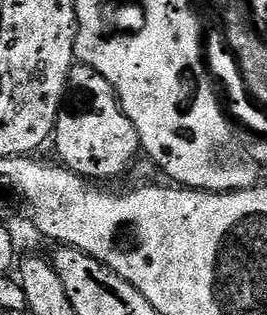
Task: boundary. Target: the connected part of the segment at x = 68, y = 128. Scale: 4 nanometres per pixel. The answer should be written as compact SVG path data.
M80 65L80 86L65 90L64 101L56 117L54 143L60 153L59 161L81 178L104 180L124 173L141 153L140 137L134 124L124 115L112 85L105 78L88 78Z

